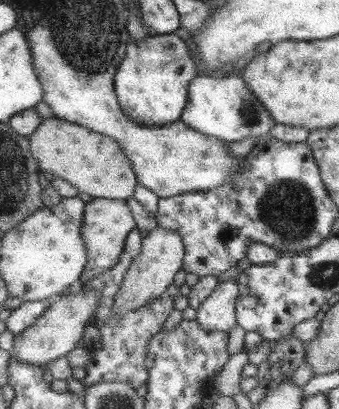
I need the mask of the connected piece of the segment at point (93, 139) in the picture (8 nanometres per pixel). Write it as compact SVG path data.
M58 117L46 118L28 137L39 168L64 178L92 198L127 200L138 187L137 173L118 141Z

